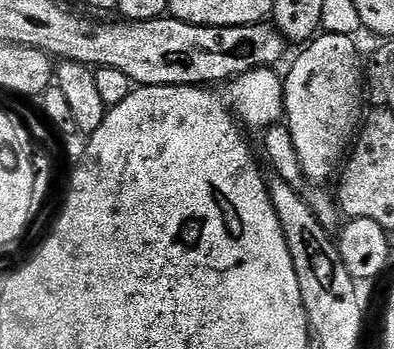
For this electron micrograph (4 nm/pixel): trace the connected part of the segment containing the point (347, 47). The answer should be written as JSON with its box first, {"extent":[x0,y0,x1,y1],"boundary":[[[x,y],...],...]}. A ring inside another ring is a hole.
{"extent":[284,33,364,183],"boundary":[[[321,33],[316,36],[292,64],[284,82],[285,123],[292,134],[297,160],[309,181],[325,183],[337,173],[362,120],[364,104],[364,68],[360,66],[358,48],[352,36],[331,36]]]}

